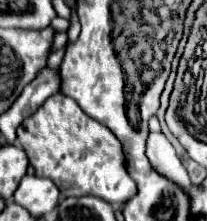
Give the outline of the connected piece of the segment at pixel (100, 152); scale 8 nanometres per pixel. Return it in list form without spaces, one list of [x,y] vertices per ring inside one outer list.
[[[56,94],[48,98],[34,114],[30,114],[18,128],[18,142],[24,148],[36,176],[50,178],[58,190],[68,196],[96,196],[110,204],[126,204],[136,196],[136,182],[126,170],[126,158],[120,140],[104,128],[104,124],[86,116],[80,106]]]

